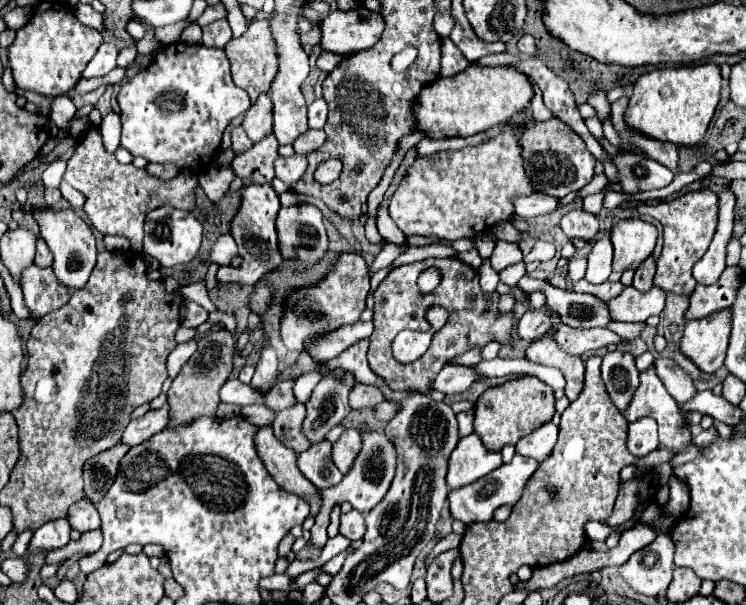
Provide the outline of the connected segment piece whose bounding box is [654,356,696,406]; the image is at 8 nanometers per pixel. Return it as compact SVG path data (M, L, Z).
M656 356L654 368L656 368L658 378L662 380L662 384L666 386L666 390L670 392L670 396L678 402L678 405L683 405L686 400L690 400L696 394L692 378L684 374L670 358Z

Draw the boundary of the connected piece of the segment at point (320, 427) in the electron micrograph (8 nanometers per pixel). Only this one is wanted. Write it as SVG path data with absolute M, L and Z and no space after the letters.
M344 372L342 378L324 376L318 382L306 404L308 416L304 420L304 434L312 444L320 442L324 434L338 426L350 412L348 394L354 384L356 380L352 372Z

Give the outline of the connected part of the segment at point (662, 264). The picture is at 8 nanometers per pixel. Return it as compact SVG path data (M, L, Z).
M696 190L696 192L688 192L684 196L660 202L660 204L640 204L636 208L638 214L646 214L656 218L662 226L664 226L664 250L662 256L658 260L658 268L656 268L656 276L654 276L654 284L666 292L674 292L674 294L682 294L688 296L694 286L696 280L692 278L692 266L704 256L704 252L708 250L708 244L714 236L716 224L718 224L718 196L708 192L708 190Z

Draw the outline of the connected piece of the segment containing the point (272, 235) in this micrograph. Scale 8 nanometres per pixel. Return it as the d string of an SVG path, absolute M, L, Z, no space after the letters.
M248 182L242 188L242 202L236 212L236 216L230 222L230 234L238 244L238 252L242 256L242 266L240 268L230 268L230 266L220 266L216 272L216 278L224 284L256 284L264 274L276 270L282 264L282 256L278 250L278 240L276 240L276 214L280 210L280 200L278 194L270 184L256 184Z

